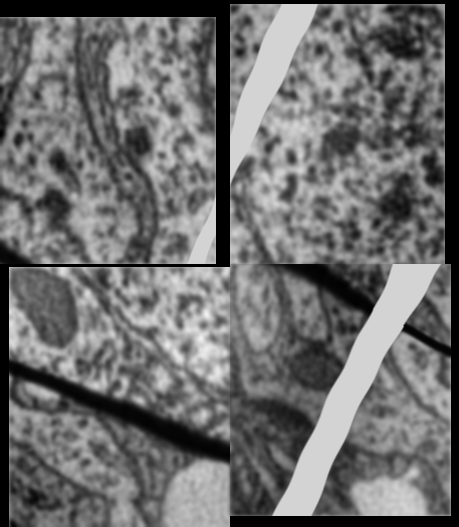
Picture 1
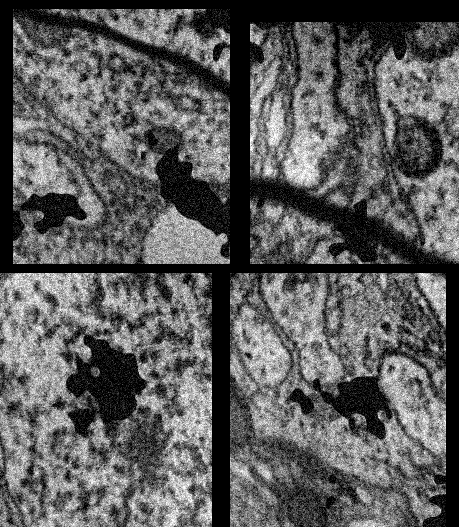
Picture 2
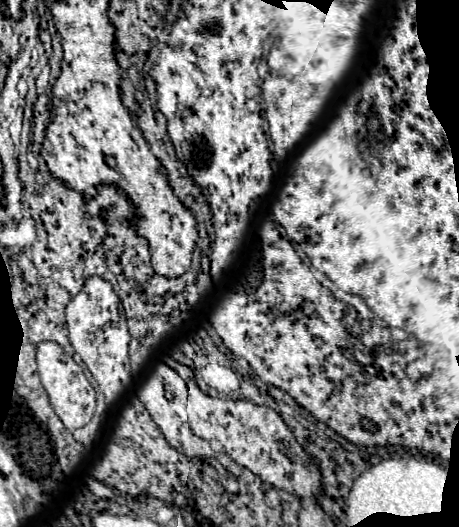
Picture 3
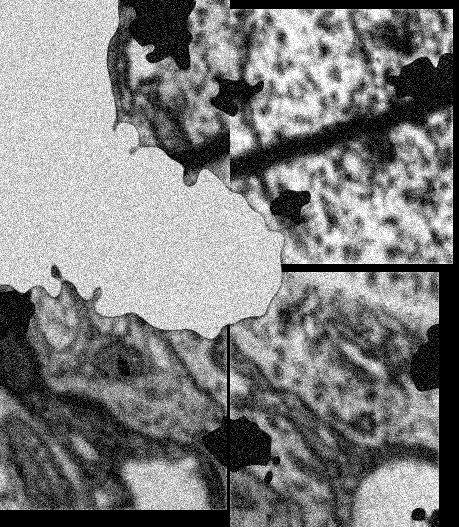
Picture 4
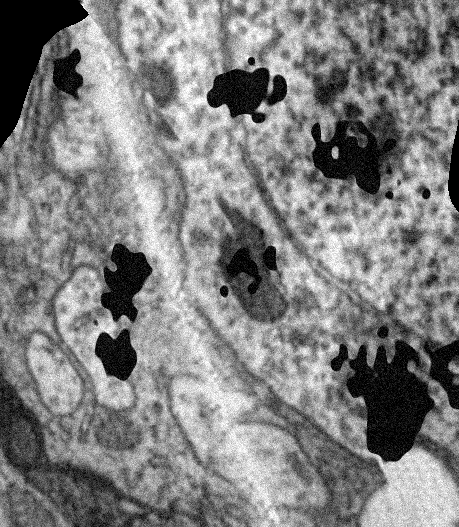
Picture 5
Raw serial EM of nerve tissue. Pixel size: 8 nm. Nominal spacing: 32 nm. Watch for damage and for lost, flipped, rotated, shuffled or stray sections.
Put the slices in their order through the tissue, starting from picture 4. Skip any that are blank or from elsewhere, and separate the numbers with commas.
4, 1, 3, 5, 2

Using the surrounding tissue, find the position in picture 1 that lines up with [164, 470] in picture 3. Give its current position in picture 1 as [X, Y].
[415, 430]

